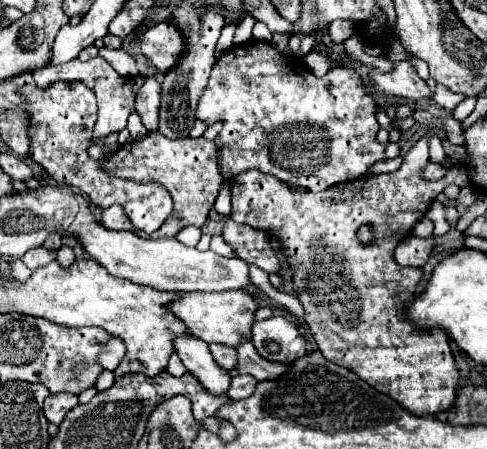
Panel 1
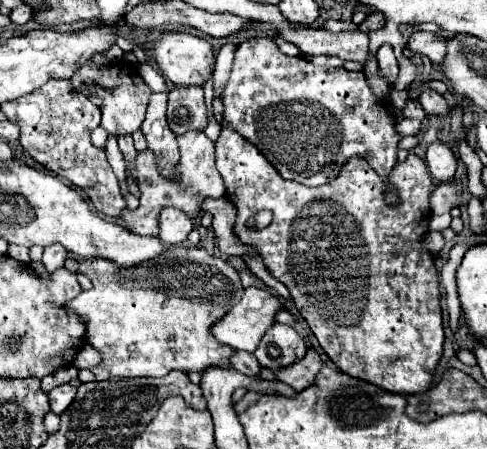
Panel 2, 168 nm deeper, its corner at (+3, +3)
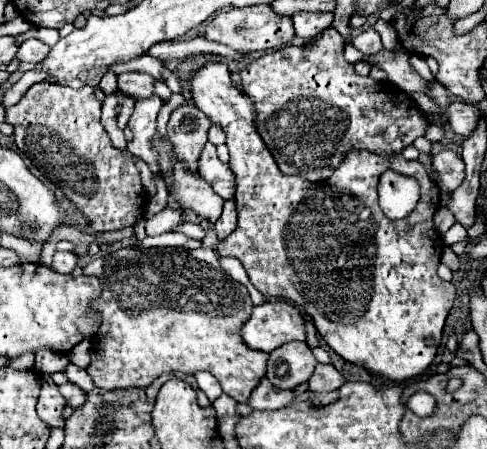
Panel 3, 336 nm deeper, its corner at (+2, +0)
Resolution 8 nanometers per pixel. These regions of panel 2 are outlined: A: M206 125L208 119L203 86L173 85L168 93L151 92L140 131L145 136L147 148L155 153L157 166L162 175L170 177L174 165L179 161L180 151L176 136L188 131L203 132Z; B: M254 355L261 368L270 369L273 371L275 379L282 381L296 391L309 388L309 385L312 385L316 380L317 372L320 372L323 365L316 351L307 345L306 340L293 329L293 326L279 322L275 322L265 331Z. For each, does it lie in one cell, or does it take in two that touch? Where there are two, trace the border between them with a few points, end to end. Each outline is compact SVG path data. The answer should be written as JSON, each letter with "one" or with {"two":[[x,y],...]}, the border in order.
{"A":{"two":[[168,93],[165,111],[166,123],[168,128],[176,135]]},"B":{"two":[[309,347],[299,359],[283,367],[270,369]]}}

